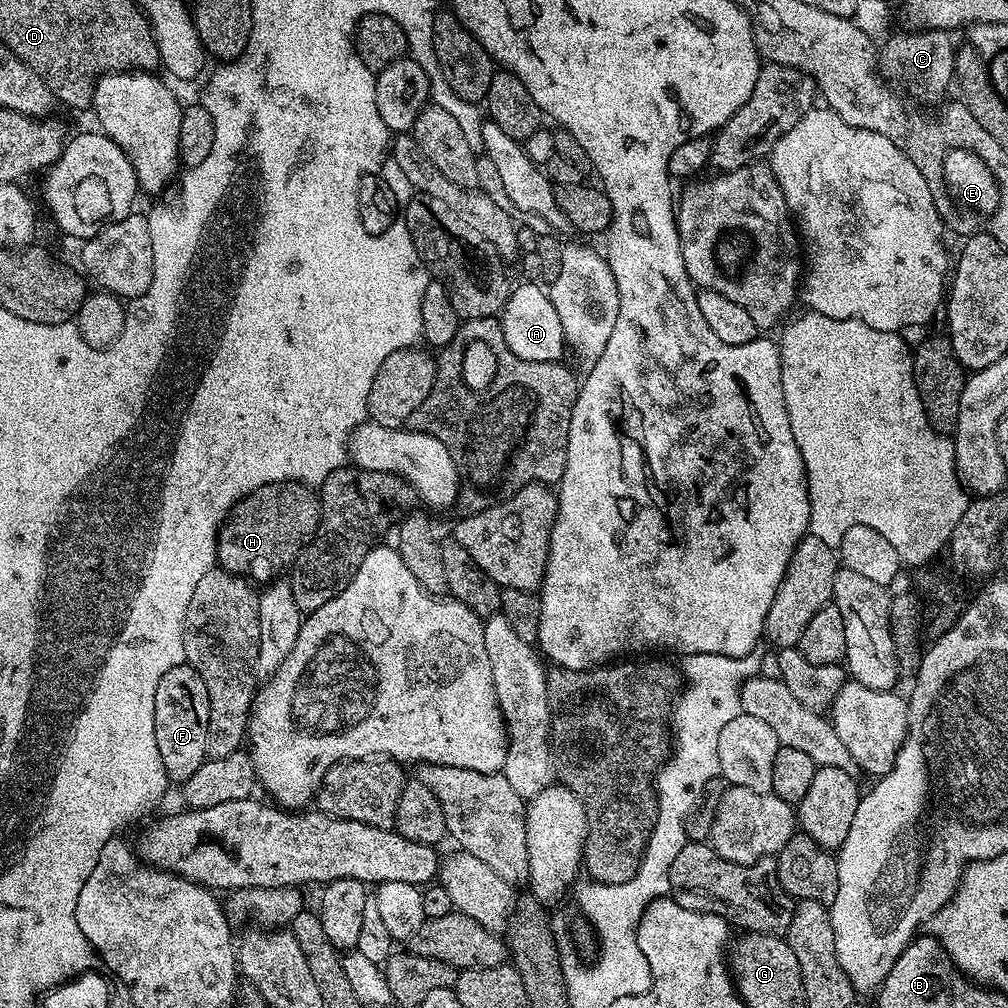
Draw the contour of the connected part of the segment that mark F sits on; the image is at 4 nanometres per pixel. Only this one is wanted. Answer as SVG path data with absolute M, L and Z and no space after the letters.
M187 662L174 666L174 670L166 670L162 674L162 682L158 682L158 690L154 694L154 738L158 738L158 754L162 754L162 766L166 766L166 774L173 785L183 786L208 759L206 746L206 726L210 722L210 698L206 694L206 682Z

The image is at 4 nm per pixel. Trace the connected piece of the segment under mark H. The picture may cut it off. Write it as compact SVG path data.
M299 480L263 484L258 490L239 500L228 513L227 520L221 524L220 534L216 537L216 564L225 572L242 576L249 582L260 586L267 585L283 577L293 567L297 554L316 535L316 527L319 524L320 498L309 485Z

